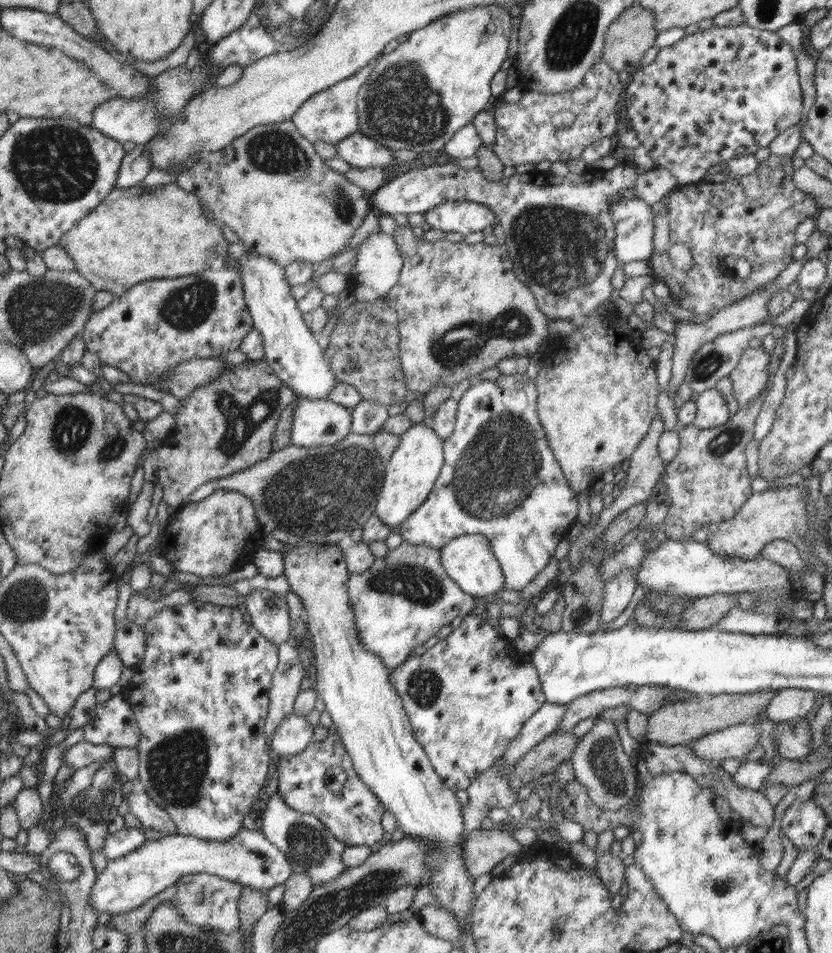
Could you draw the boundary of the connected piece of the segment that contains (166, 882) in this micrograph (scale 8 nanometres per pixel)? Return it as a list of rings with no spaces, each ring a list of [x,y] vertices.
[[[242,827],[228,841],[202,841],[185,835],[168,835],[158,840],[146,840],[136,850],[114,860],[108,859],[107,866],[93,884],[89,902],[98,915],[103,912],[120,914],[142,906],[165,888],[173,888],[185,874],[198,873],[215,874],[243,887],[269,890],[284,884],[293,870],[286,855],[258,829]]]

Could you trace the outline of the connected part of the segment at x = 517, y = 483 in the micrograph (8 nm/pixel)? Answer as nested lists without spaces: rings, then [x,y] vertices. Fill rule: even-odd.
[[[526,372],[522,374],[501,374],[494,381],[476,379],[469,389],[462,395],[457,402],[457,415],[455,418],[455,427],[452,434],[443,441],[444,464],[440,474],[436,479],[434,488],[430,491],[428,498],[402,522],[400,525],[400,536],[404,541],[414,543],[415,545],[426,545],[440,550],[450,539],[467,535],[479,534],[486,537],[491,544],[491,551],[498,559],[504,576],[504,589],[513,591],[523,591],[528,584],[534,580],[540,572],[549,564],[549,560],[554,556],[558,542],[566,538],[569,526],[578,516],[577,493],[569,485],[563,470],[553,455],[552,449],[548,448],[546,435],[543,426],[540,424],[537,413],[537,388],[535,381],[532,380]]]

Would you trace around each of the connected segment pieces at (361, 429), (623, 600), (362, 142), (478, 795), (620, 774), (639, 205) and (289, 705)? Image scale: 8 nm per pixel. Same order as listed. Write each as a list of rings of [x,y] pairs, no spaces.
[[[362,399],[360,404],[351,410],[351,431],[373,436],[383,426],[391,412],[392,410],[384,404]]]
[[[622,570],[604,585],[602,611],[600,611],[602,629],[606,628],[608,623],[616,620],[630,604],[637,588],[636,576],[634,570]]]
[[[358,131],[353,133],[335,145],[338,158],[342,161],[346,161],[352,167],[365,169],[378,167],[392,170],[402,167],[394,164],[395,158],[392,149],[380,145]]]
[[[494,763],[472,781],[467,788],[468,804],[461,806],[464,837],[467,838],[470,832],[481,828],[482,820],[491,816],[489,812],[492,808],[508,810],[518,801],[517,793],[508,784],[510,773],[497,771],[497,764]]]
[[[594,718],[594,726],[575,746],[570,762],[575,780],[586,787],[588,796],[602,810],[618,810],[626,806],[637,792],[634,760],[624,753],[614,721]]]
[[[621,198],[610,203],[614,222],[614,252],[620,262],[648,260],[653,254],[653,209],[641,198]]]
[[[284,642],[277,646],[278,664],[272,675],[270,704],[265,718],[265,737],[270,748],[271,738],[278,725],[293,713],[294,702],[298,697],[302,682],[302,661],[298,648],[293,643]]]

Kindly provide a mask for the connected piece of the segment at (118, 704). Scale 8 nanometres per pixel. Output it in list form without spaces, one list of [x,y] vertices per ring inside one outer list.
[[[110,696],[110,699],[102,704],[96,704],[96,715],[82,728],[86,741],[94,744],[106,744],[114,747],[137,747],[140,742],[140,729],[135,723],[135,716],[124,696]]]

